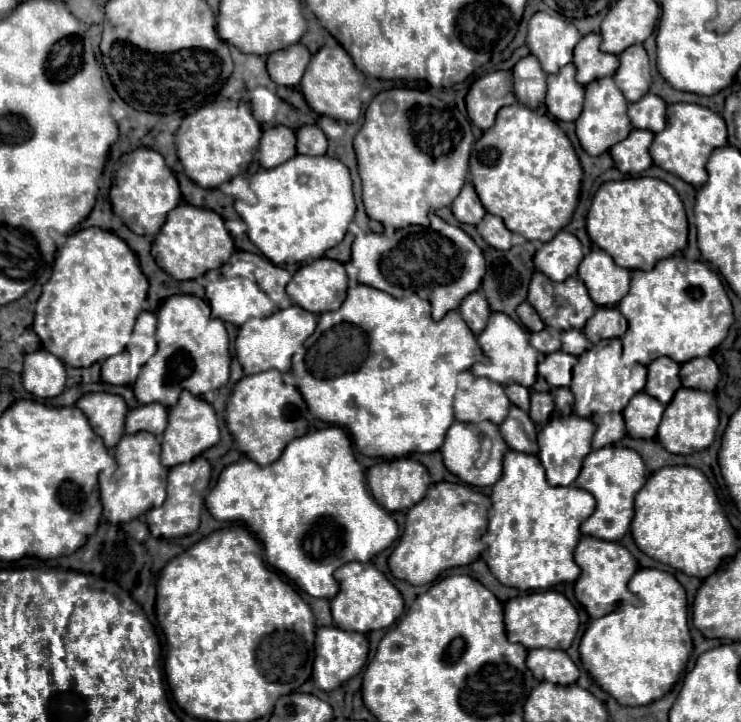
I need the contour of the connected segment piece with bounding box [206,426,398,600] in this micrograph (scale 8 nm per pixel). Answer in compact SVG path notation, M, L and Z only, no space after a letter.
M328 426L328 428L322 428L322 430L316 430L314 434L306 434L306 436L300 436L300 438L294 438L286 450L282 452L282 456L270 464L270 472L266 472L266 468L258 466L256 462L248 460L248 458L242 458L240 462L234 462L230 464L228 468L222 470L216 486L210 490L210 494L206 496L206 508L210 510L210 514L216 518L216 520L222 520L222 522L242 522L248 526L248 530L252 530L264 544L266 548L266 562L280 570L282 574L286 574L296 586L300 586L304 592L308 592L310 596L316 596L316 598L334 598L338 594L338 582L334 580L334 570L348 564L348 562L370 562L378 552L390 548L396 538L398 538L398 524L394 522L394 518L372 498L372 494L368 492L368 486L366 486L366 480L364 480L364 472L362 472L362 466L356 462L354 458L354 452L352 452L352 442L348 438L348 434L338 428L338 426Z

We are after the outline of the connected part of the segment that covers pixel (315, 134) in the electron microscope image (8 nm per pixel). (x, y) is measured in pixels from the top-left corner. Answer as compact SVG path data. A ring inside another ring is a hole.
M302 126L296 130L296 150L298 154L324 154L326 152L326 136L318 126Z

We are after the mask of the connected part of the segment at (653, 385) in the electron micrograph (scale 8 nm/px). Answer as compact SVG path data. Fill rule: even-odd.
M656 358L650 366L648 366L648 382L644 392L652 394L656 400L660 400L662 404L668 404L674 396L674 392L682 386L680 384L680 364L672 362L670 358Z

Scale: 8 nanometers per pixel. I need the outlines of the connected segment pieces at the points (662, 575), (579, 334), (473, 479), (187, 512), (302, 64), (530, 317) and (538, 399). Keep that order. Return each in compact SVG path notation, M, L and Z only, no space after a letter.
M640 568L628 582L628 590L636 596L636 604L624 604L618 610L594 620L580 640L580 660L590 676L618 700L622 706L646 706L660 700L676 684L680 672L686 668L692 652L692 638L688 630L688 600L682 584L668 572L656 568Z
M566 330L566 332L560 332L558 338L562 342L562 350L572 356L580 356L590 348L590 342L582 330Z
M454 422L454 426L448 430L444 444L440 448L444 466L454 476L458 476L462 482L472 484L472 486L492 486L500 478L502 458L504 458L506 450L508 450L508 446L506 446L504 438L500 436L498 426L494 426L492 422Z
M202 456L194 458L192 462L178 464L168 472L168 496L164 506L151 509L145 515L146 524L156 538L178 538L188 536L198 530L200 526L200 510L204 504L205 494L210 484L210 462Z
M292 44L268 56L268 74L280 86L296 88L310 62L310 52L304 44Z
M528 302L520 304L518 306L518 316L520 320L524 322L524 326L530 330L530 332L540 332L544 330L544 322L540 320L540 316L536 314L536 310L532 310L532 306Z
M534 392L532 394L532 408L530 408L530 418L540 424L550 418L554 410L554 400L548 392Z

